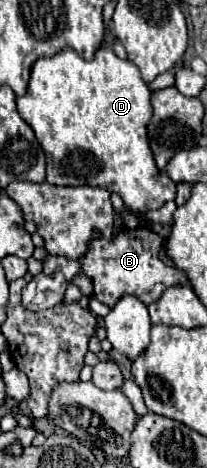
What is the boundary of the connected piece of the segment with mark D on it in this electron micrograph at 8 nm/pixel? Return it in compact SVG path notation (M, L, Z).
M101 46L93 60L83 60L73 48L63 48L51 58L39 58L31 68L27 92L17 98L17 112L33 128L47 158L47 182L55 186L103 186L117 192L125 206L133 210L159 208L175 200L175 184L159 174L149 142L147 124L151 120L151 90L141 80L139 68L121 60L111 48Z

